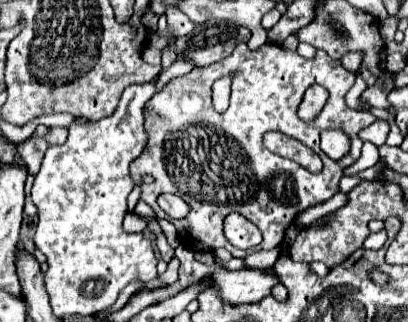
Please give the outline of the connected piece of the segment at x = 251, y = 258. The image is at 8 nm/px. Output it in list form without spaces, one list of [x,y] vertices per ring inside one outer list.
[[[281,246],[273,248],[273,250],[263,250],[263,252],[253,252],[245,258],[245,266],[247,268],[267,268],[267,266],[273,266],[277,256],[279,256],[279,250]]]

